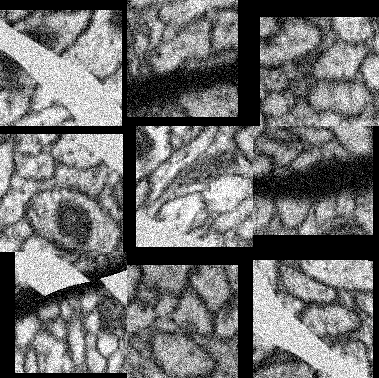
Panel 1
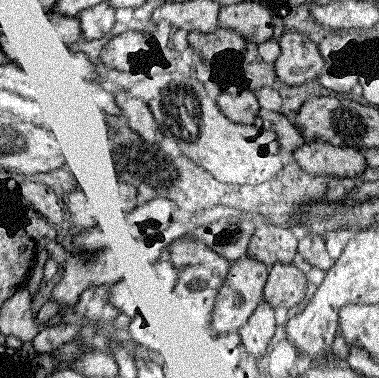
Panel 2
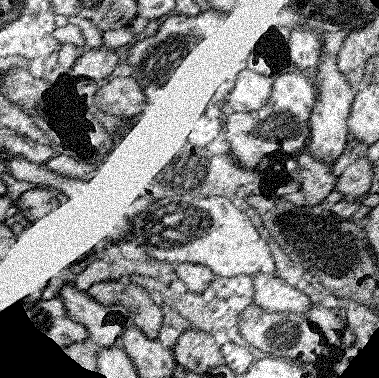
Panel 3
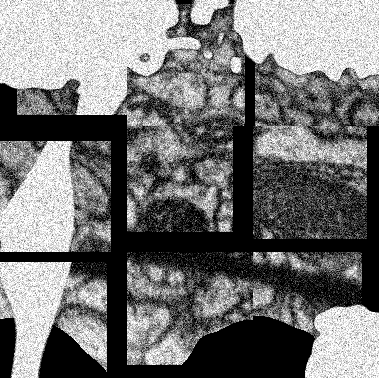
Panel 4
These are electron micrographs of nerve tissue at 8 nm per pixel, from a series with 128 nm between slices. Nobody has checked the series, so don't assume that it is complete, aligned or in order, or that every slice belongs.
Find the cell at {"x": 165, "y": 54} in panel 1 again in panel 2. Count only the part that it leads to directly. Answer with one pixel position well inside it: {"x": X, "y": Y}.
{"x": 313, "y": 249}

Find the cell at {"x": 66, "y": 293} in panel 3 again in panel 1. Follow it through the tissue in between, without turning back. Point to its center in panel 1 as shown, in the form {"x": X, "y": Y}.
{"x": 140, "y": 316}

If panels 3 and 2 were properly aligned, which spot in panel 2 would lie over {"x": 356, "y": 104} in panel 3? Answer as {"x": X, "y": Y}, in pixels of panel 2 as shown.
{"x": 244, "y": 337}

